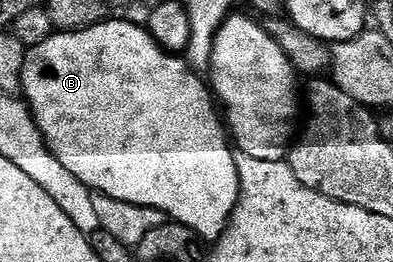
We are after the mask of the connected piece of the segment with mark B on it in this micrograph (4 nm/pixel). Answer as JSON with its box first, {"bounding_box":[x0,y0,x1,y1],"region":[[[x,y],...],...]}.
{"bounding_box":[21,19,238,243],"region":[[[107,19],[90,29],[75,29],[73,33],[55,31],[44,43],[33,46],[26,54],[26,62],[22,68],[21,92],[24,100],[30,106],[30,114],[46,145],[84,183],[95,193],[103,193],[112,199],[120,199],[124,203],[136,203],[144,207],[156,207],[156,211],[164,211],[171,222],[188,227],[194,232],[199,242],[217,243],[230,221],[232,211],[238,202],[238,172],[236,171],[235,150],[232,148],[231,138],[228,136],[227,126],[220,116],[219,106],[208,88],[207,82],[202,81],[197,72],[191,68],[189,62],[177,53],[171,53],[158,45],[156,39],[146,27],[141,24],[133,25],[130,21],[114,21]]]}

